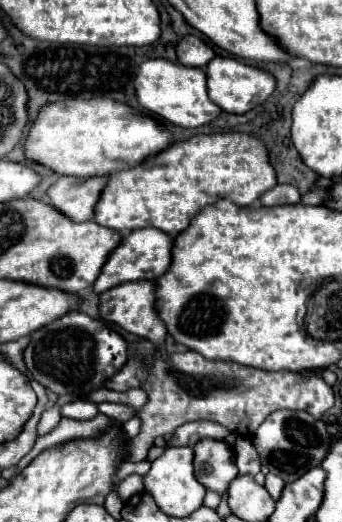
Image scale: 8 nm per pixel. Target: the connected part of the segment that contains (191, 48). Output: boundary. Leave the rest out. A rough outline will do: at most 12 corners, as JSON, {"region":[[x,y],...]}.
{"region":[[199,36],[177,44],[177,60],[185,66],[205,66],[215,56]]}

